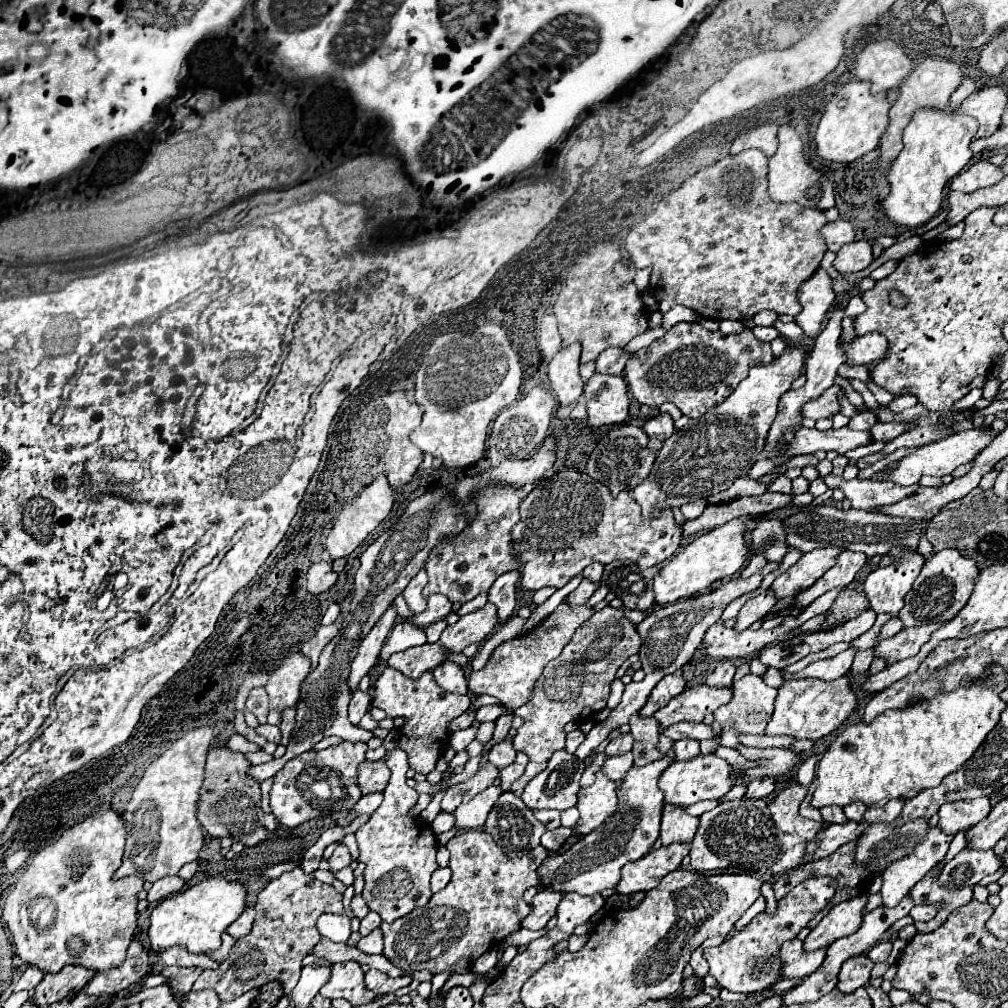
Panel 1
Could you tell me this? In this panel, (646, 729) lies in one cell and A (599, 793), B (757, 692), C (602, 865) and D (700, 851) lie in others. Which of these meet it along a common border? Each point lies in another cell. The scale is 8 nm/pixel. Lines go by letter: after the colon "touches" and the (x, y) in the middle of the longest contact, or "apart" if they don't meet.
A: apart
B: apart
C: touches (649, 762)
D: apart

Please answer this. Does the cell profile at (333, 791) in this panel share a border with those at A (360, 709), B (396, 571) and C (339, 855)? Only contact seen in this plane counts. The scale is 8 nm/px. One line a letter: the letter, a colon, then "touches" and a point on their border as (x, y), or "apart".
A: apart
B: touches (292, 759)
C: apart

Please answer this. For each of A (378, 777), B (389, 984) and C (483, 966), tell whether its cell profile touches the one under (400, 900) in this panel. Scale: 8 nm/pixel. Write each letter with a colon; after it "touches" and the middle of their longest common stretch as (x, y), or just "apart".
A: touches (389, 773)
B: apart
C: apart

